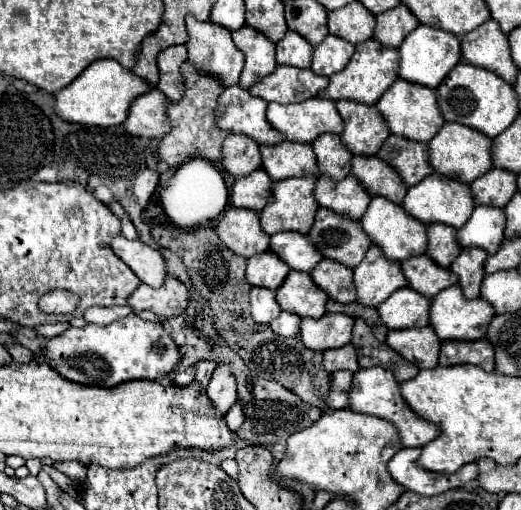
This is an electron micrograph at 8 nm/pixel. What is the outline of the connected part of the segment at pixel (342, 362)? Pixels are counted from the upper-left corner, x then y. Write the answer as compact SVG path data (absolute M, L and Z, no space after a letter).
M348 344L344 348L336 348L336 350L326 350L324 352L324 360L322 366L328 374L336 372L336 370L350 370L350 372L358 372L358 362L356 362L356 350Z

